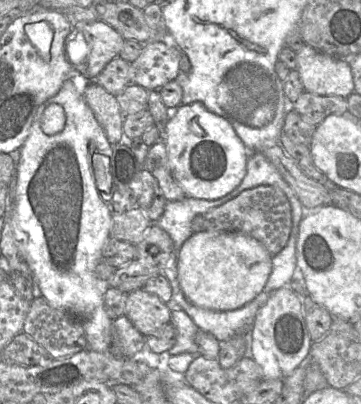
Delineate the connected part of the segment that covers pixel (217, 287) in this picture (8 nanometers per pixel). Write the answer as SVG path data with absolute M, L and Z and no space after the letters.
M237 232L193 233L178 251L178 280L194 305L216 311L243 307L260 294L272 271L272 255L256 239Z

